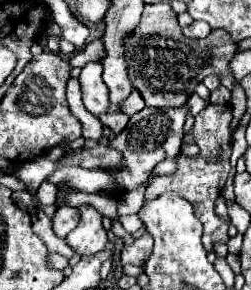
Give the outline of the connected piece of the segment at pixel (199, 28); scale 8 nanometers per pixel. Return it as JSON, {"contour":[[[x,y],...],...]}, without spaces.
{"contour":[[[193,22],[193,24],[189,24],[187,28],[183,28],[183,34],[185,36],[191,36],[191,38],[203,38],[203,36],[207,36],[211,32],[211,28],[209,28],[209,24],[207,22]]]}

